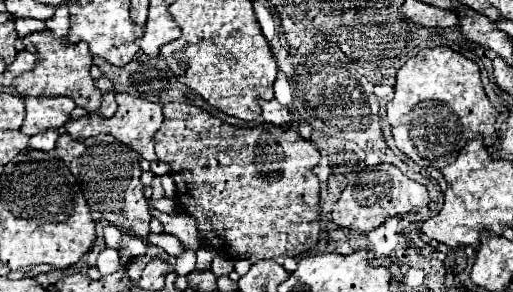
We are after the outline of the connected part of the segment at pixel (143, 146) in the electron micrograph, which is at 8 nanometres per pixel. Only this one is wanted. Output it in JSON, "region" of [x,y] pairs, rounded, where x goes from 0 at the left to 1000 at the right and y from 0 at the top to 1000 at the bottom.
{"region":[[[242,315],[226,322],[224,342],[230,360],[230,380],[218,401],[211,401],[211,408],[195,401],[191,387],[175,387],[175,394],[156,401],[152,414],[133,414],[129,435],[133,435],[136,462],[164,476],[164,469],[179,469],[179,462],[191,462],[191,455],[214,455],[230,483],[238,483],[242,497],[253,497],[277,545],[304,551],[296,469],[300,469],[300,455],[308,449],[308,435],[316,421],[316,360],[285,346],[285,339],[273,339],[273,332],[261,332],[261,325]]]}

